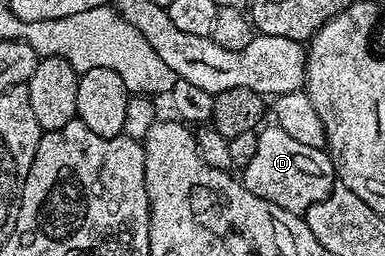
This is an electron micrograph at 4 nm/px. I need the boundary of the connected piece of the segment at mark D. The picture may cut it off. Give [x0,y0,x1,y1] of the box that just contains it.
[242,122,337,214]

